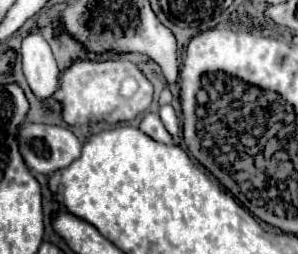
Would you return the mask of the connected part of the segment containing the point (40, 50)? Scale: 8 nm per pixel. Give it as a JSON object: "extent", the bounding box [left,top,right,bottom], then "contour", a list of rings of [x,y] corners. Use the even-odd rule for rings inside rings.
{"extent":[21,32,59,100],"contour":[[[31,32],[21,42],[23,74],[39,100],[47,100],[57,88],[59,68],[53,58],[51,46],[39,32]]]}

